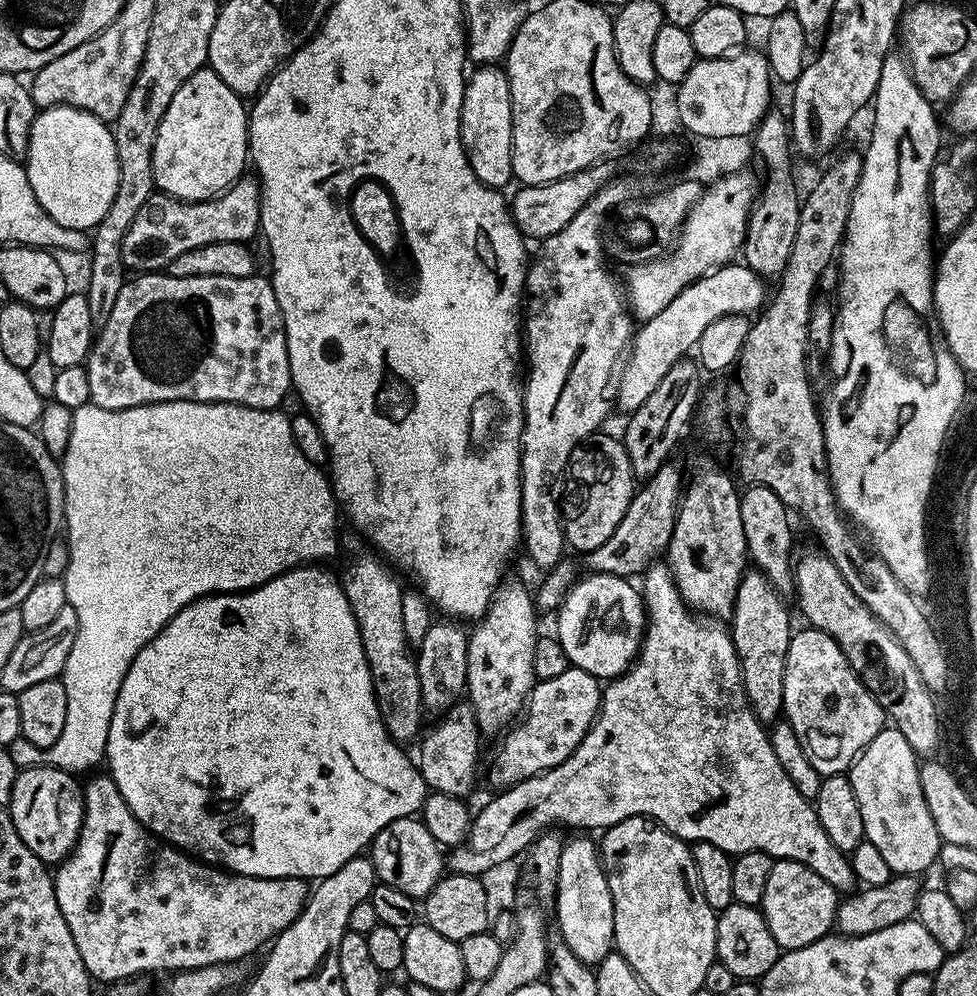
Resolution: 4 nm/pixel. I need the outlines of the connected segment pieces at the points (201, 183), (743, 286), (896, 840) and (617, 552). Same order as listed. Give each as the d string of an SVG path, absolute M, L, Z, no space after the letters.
M205 66L182 82L178 94L170 102L160 123L154 142L154 182L165 196L179 200L211 200L213 196L232 187L245 175L244 163L250 160L248 150L248 112L245 101L237 96L217 72Z
M743 262L723 264L708 275L699 276L693 284L687 284L678 294L678 298L674 298L674 302L670 302L670 306L662 310L662 314L654 314L654 318L643 321L635 329L630 341L630 351L623 361L622 371L614 388L615 407L617 404L624 414L638 410L657 389L670 368L695 349L710 322L718 322L718 318L723 316L751 317L759 313L766 304L764 284L765 277L758 275Z
M885 726L873 740L861 750L856 757L848 780L854 786L854 794L858 798L858 810L862 810L862 826L865 837L878 846L878 854L886 858L886 866L894 874L924 874L931 864L937 863L942 843L938 830L934 826L934 818L930 818L930 810L926 806L926 798L920 781L920 764L915 750L902 738L895 726Z
M665 466L648 477L644 488L635 493L622 516L622 522L618 522L618 530L598 546L598 550L587 553L583 557L584 564L589 573L601 572L611 576L623 576L636 578L645 570L652 567L665 555L668 543L674 530L676 510L682 495L682 480L680 484L680 472L673 466Z

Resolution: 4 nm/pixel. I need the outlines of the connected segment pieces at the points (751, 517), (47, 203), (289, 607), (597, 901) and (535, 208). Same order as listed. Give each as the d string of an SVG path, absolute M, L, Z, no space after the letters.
M761 484L745 487L740 492L742 530L746 534L746 546L751 563L771 582L781 594L791 593L794 588L794 555L792 556L792 524L788 521L790 510L770 490Z
M57 104L54 108L37 111L36 121L30 130L30 142L26 153L26 171L30 190L42 206L42 210L61 229L95 229L106 218L110 202L118 190L118 154L114 146L112 128L99 120L92 112L72 108L68 104Z
M301 566L291 568L289 572L278 574L270 582L266 582L257 588L251 588L248 592L222 592L215 596L203 596L194 602L190 602L156 635L142 650L138 650L138 658L130 662L130 670L126 670L126 678L122 678L122 690L118 690L118 702L114 702L114 718L110 718L110 734L108 735L108 751L106 753L106 768L112 781L118 786L126 806L138 818L138 822L149 833L163 840L165 844L181 849L212 866L223 866L227 871L242 876L261 876L262 878L286 878L287 876L299 876L300 879L309 882L319 882L325 876L334 874L346 862L350 862L356 856L361 855L371 845L371 842L380 831L390 822L401 820L407 816L415 817L424 806L424 800L428 797L428 783L420 776L420 769L403 752L401 745L393 740L392 735L386 730L386 726L380 717L380 711L376 705L376 695L372 689L370 678L370 666L366 662L366 650L362 650L362 634L358 630L358 622L354 618L354 610L350 610L350 602L344 593L344 586L339 575L327 572L324 566Z
M568 840L560 859L560 869L556 879L556 899L554 901L554 924L560 927L559 939L583 964L599 966L614 951L614 902L610 898L610 886L606 882L604 866L600 863L598 844L593 840Z
M601 162L549 184L530 184L521 187L517 196L510 201L512 220L518 226L520 235L529 241L542 242L558 234L558 230L562 230L562 226L566 226L566 222L570 222L570 218L574 218L574 214L582 211L594 199L596 193L609 183L608 166L607 163Z

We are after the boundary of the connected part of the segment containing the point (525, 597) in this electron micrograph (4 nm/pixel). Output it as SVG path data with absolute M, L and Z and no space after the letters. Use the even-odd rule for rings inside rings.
M508 578L496 589L492 596L492 605L488 607L487 612L475 621L473 628L476 629L471 629L466 658L468 675L466 700L471 704L480 731L485 737L492 736L495 732L503 733L523 713L527 699L532 695L532 688L538 682L532 665L538 635L536 615L538 615L538 609L534 603L533 593L527 592L518 581Z

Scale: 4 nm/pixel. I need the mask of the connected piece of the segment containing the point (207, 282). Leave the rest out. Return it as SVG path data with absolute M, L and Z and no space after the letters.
M167 271L146 272L133 275L122 286L110 318L99 329L91 352L88 353L86 367L90 378L90 401L106 410L126 410L143 404L165 404L171 400L193 400L207 404L244 404L247 408L279 409L286 390L292 387L290 358L288 357L288 335L284 329L284 315L278 306L278 298L272 289L271 279L255 274L246 278L226 278L225 276L170 276Z

